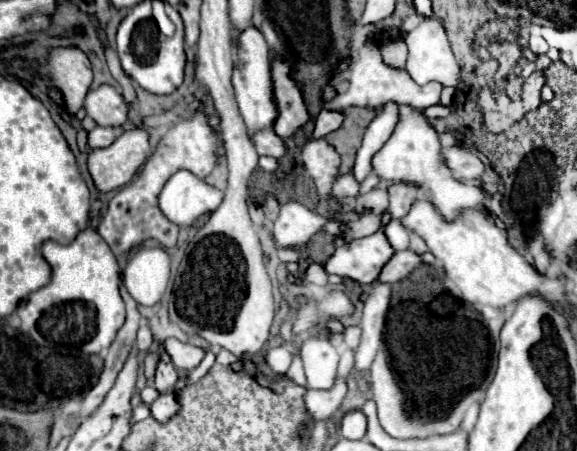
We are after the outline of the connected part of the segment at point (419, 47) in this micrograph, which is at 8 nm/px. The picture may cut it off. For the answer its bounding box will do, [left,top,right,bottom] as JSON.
[404,17,460,87]

